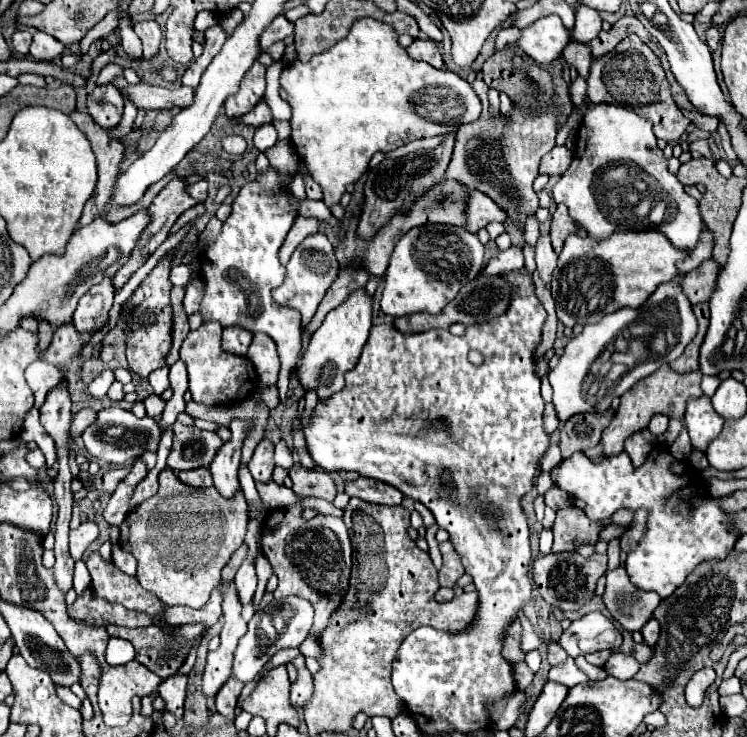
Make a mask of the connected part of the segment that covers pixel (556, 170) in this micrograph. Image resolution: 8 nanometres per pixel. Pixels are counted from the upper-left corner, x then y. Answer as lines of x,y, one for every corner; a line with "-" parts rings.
556,145
546,159
542,159
542,167
540,173
548,173
548,175
562,175
570,163
572,163
572,149
568,149
566,145

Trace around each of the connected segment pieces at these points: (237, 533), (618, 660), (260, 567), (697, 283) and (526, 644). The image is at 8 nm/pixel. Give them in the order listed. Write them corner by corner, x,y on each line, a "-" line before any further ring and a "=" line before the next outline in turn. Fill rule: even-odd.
164,469
160,473
160,489
154,497
146,499
134,511
130,511
120,525
118,545
124,551
130,551
138,563
136,579
148,591
154,591
166,605
186,605
200,609
208,603
212,589
220,581
220,571
228,563
230,555
244,543
248,523
248,505
242,489
234,499
226,499
218,493
216,487
190,487
178,481
176,473
=
620,651
612,653
610,659
604,665
606,673
616,677
616,679
630,679
630,677
634,677
638,667
640,667
640,663
634,657
628,657
628,655
620,653
=
262,553
256,557
256,575
258,575
258,587
256,587
252,603
260,603
262,601
262,595
266,593
266,581
272,575
272,565
266,561
266,557
=
708,259
702,265
698,265
696,269
692,269
686,277
682,277
680,287
692,305
706,303
710,299
718,271
720,271
720,265
714,263
714,259
=
524,613
520,615
520,621
522,621
522,627
524,627
522,649
524,649
524,651
530,651
530,649
538,649
538,647
540,647
540,643
542,643
542,639
540,639
540,637
538,637
538,633
532,629
532,625
528,623
528,619
526,619
526,615
524,615

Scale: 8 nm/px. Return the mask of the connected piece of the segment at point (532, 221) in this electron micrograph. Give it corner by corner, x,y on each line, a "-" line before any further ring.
528,217
528,221
526,221
526,231
524,231
524,239
526,239
526,243
534,249
538,237
540,237
540,231
538,231
538,219
536,219
536,217

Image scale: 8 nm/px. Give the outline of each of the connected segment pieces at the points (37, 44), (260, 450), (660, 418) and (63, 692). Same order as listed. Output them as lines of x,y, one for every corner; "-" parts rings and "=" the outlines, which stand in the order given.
36,31
32,47
30,47
30,57
34,61
52,61
52,59
60,57
64,53
64,49
66,47
58,39
54,39
52,35
=
262,439
248,463
248,469
254,477
254,481
258,483
268,483
272,479
272,471
274,471
274,445
268,439
=
660,413
654,415
654,417
650,419
648,429
650,429
652,435
662,435
662,433
668,429
668,419
666,419
666,415
660,415
=
58,687
58,697
60,697
64,703
68,703
70,707
74,707
74,709
80,709
80,707
82,707
82,701
80,701
70,689
66,689
66,687

